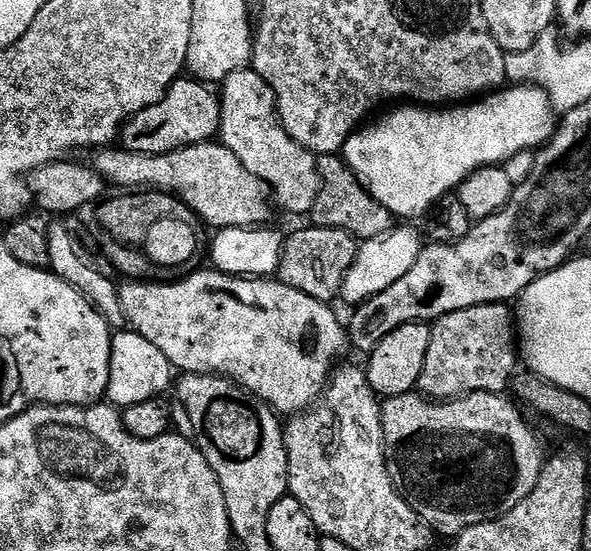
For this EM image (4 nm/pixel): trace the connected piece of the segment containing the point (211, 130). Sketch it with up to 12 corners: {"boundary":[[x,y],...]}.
{"boundary":[[179,78],[122,126],[121,147],[168,154],[209,144],[222,105]]}

